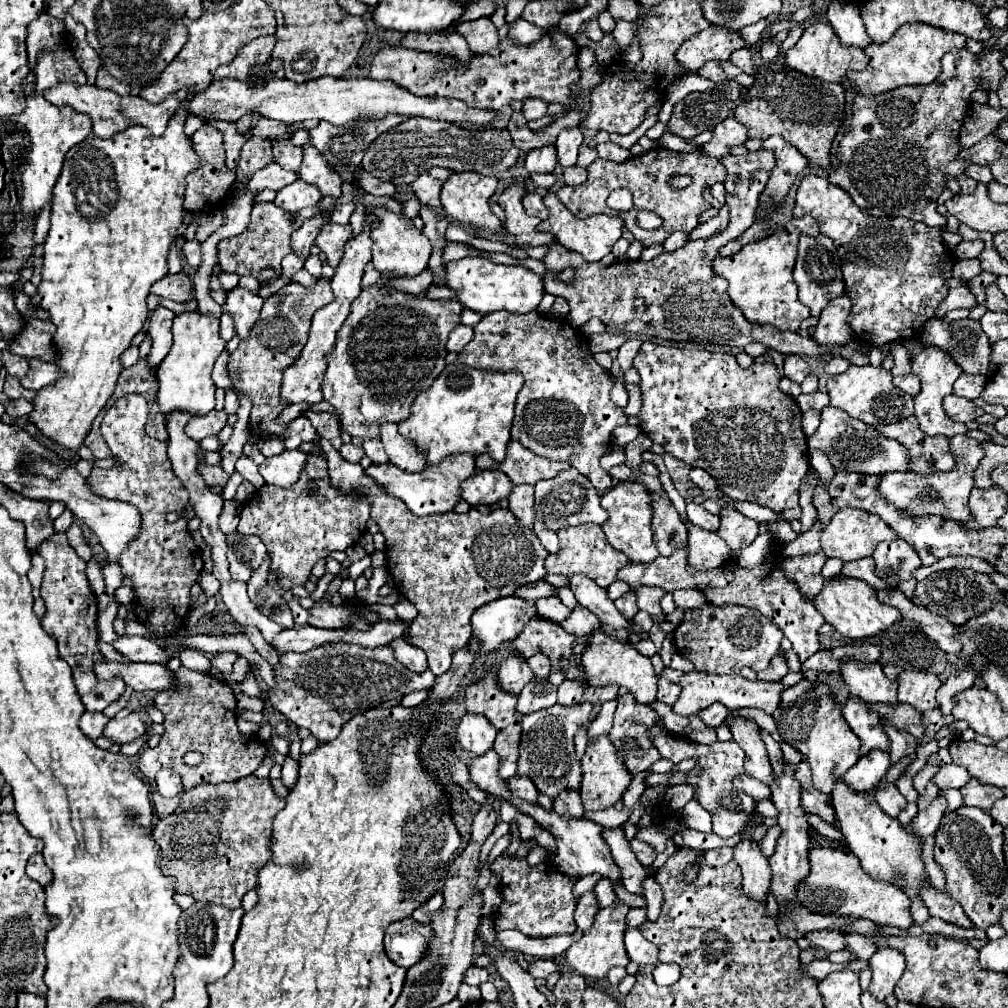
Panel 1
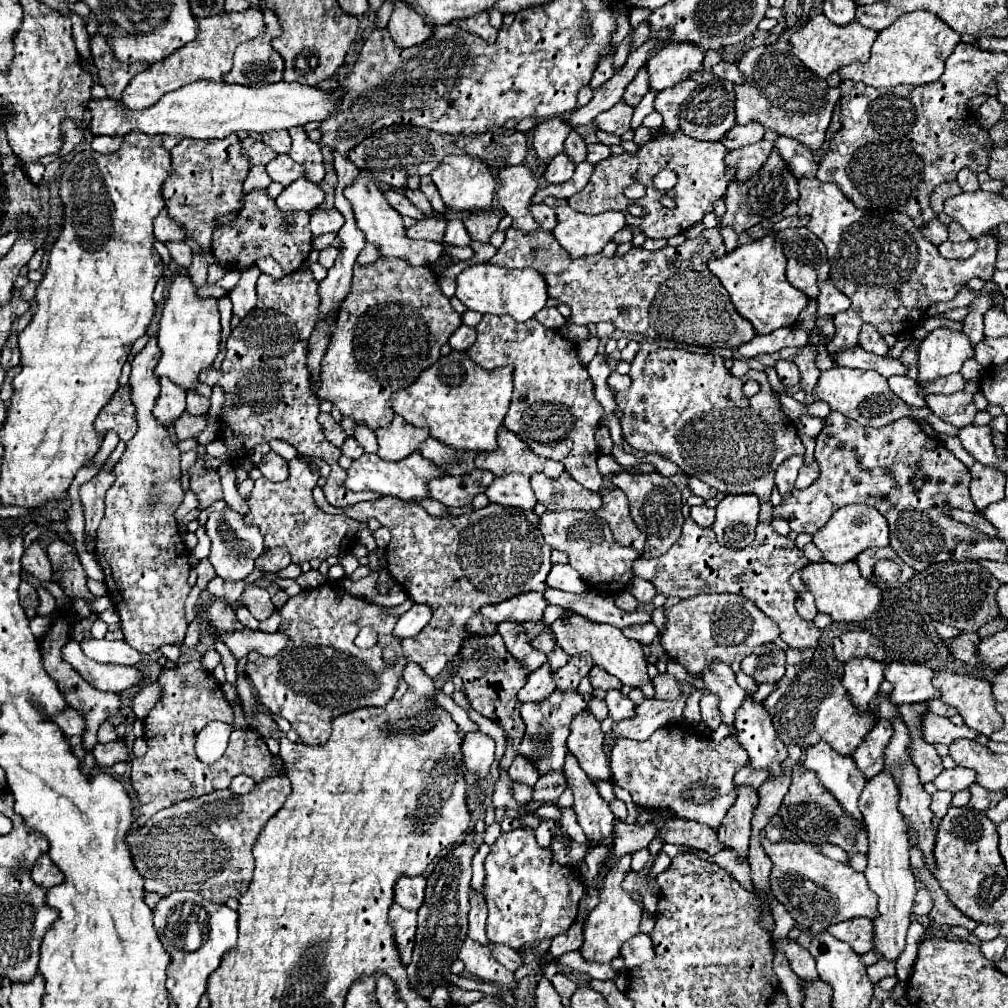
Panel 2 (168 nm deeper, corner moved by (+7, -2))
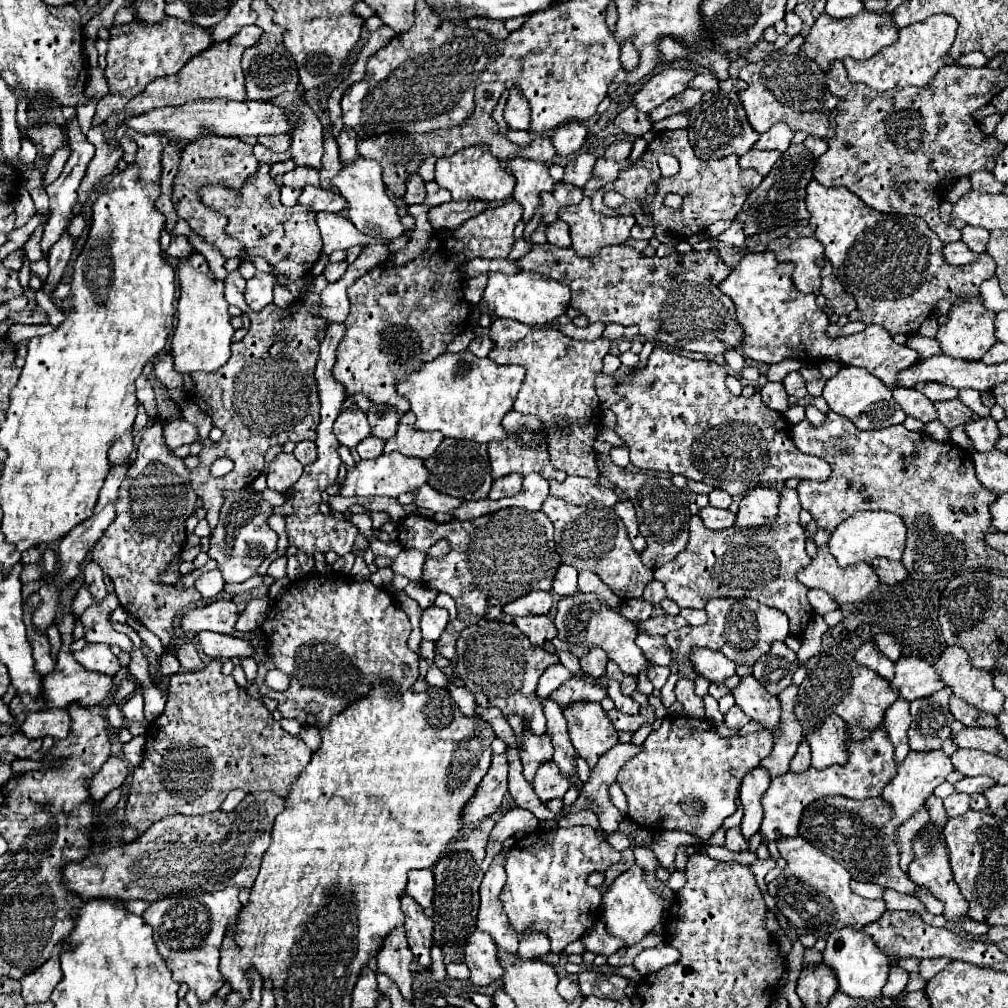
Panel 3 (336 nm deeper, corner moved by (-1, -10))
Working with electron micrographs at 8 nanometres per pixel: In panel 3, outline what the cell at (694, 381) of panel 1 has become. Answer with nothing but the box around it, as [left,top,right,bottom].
[612,346,831,496]

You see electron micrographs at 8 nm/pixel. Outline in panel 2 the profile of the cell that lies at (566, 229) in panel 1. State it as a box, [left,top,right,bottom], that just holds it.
[544,198,626,258]

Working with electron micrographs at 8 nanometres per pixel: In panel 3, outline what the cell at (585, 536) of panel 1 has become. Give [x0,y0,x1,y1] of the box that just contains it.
[542,496,652,598]

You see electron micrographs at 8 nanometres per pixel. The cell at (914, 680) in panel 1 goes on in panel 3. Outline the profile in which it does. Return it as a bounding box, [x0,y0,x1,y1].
[892,658,944,702]

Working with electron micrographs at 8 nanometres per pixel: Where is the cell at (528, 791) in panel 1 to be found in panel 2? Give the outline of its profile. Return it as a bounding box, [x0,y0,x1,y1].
[508,754,540,786]

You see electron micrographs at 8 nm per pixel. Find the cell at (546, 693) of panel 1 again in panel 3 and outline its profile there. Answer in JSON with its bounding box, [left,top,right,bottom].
[536,662,572,700]

